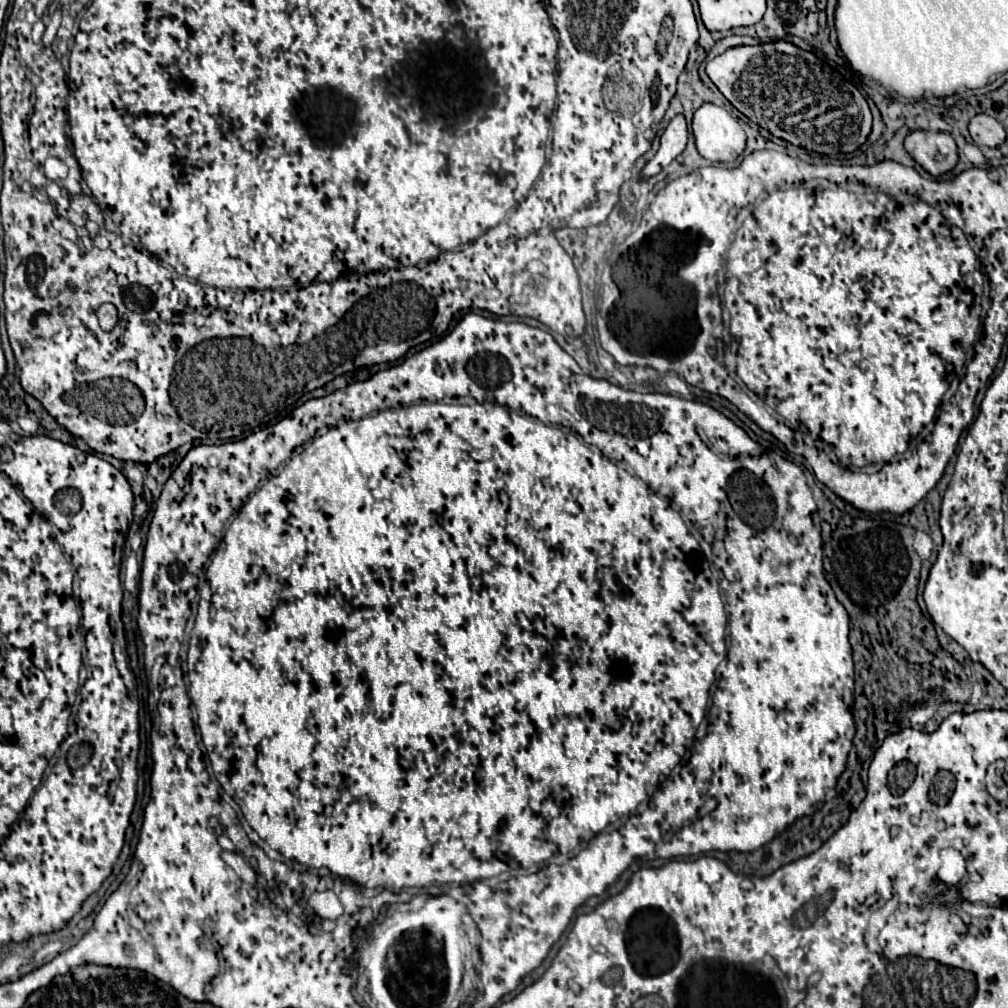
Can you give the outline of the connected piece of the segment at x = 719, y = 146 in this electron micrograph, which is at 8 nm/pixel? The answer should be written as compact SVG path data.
M702 104L694 112L692 132L698 152L712 162L734 162L746 146L738 118L716 104Z

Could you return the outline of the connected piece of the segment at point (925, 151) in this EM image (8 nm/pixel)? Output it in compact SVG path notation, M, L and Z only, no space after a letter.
M912 130L904 138L904 148L932 176L946 174L958 162L956 142L950 134L944 132Z

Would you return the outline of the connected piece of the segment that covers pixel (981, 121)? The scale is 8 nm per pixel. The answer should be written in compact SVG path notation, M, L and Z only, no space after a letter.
M976 114L976 116L970 120L968 130L970 130L972 140L974 140L978 146L996 148L996 146L1000 146L1000 144L1004 142L1004 138L1006 138L1004 126L1002 126L996 118L990 118L988 114Z

